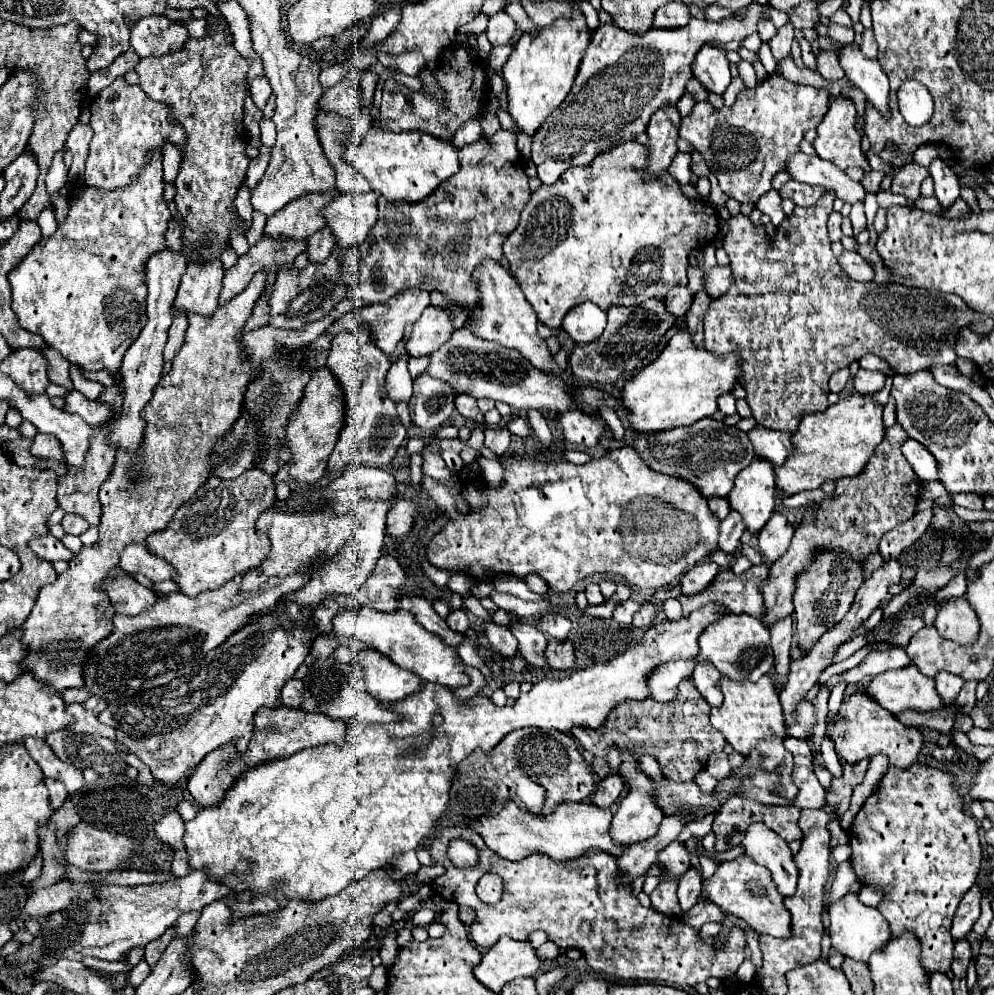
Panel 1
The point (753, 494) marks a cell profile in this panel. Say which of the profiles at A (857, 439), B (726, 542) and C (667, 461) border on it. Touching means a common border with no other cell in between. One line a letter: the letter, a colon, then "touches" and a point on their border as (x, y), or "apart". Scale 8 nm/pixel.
A: touches (774, 477)
B: touches (740, 516)
C: touches (736, 477)

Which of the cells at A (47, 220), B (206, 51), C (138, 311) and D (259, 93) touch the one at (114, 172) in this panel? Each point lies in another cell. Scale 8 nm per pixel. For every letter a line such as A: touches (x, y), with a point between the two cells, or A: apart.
A: apart
B: touches (167, 113)
C: touches (126, 185)
D: apart

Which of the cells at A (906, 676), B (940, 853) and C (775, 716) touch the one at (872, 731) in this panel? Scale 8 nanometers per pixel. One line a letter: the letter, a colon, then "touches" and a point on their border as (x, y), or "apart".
A: touches (876, 702)
B: touches (901, 768)
C: apart

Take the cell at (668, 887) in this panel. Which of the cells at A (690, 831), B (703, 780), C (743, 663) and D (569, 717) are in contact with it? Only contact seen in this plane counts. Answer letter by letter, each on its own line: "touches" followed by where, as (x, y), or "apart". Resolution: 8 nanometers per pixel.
A: apart
B: apart
C: apart
D: apart

